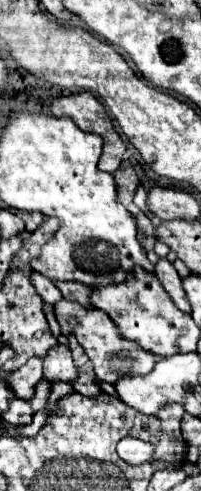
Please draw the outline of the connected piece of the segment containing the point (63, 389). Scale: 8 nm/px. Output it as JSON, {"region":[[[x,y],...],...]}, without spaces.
{"region":[[[56,382],[56,384],[52,384],[52,396],[48,398],[46,408],[52,410],[52,406],[54,406],[60,398],[64,398],[66,394],[74,394],[74,388],[72,388],[68,382]]]}

